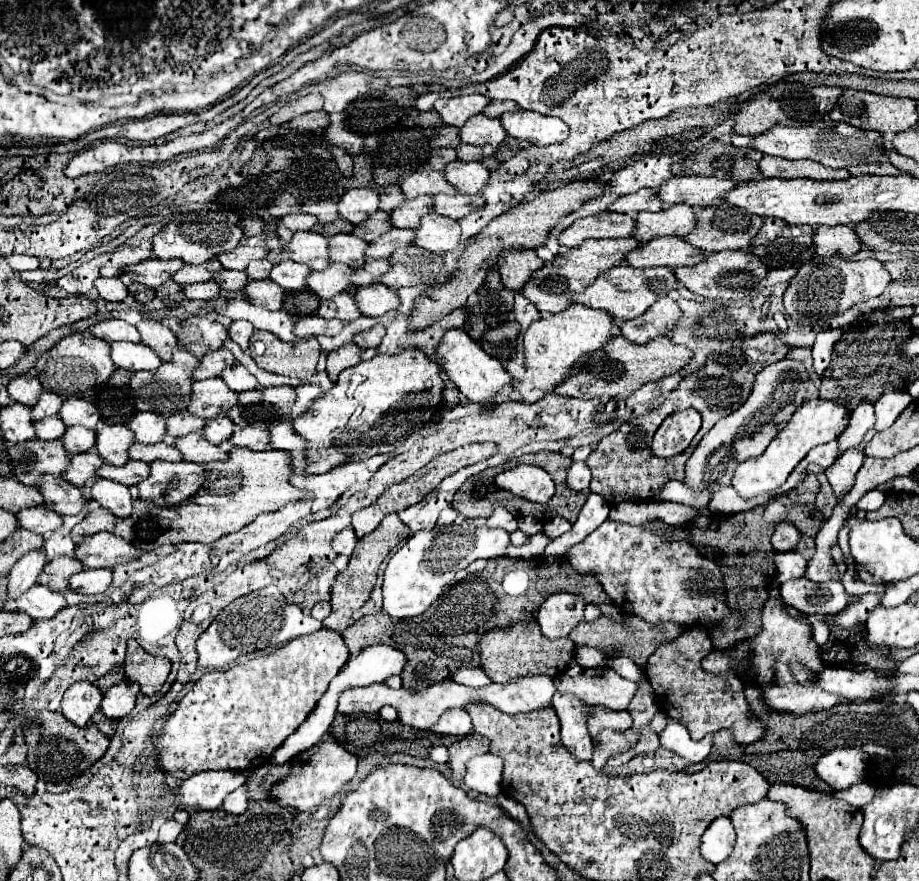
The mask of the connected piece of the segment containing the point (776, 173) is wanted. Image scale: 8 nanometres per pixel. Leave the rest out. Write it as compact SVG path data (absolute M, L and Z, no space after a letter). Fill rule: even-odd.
M763 156L759 170L765 178L809 178L809 180L847 180L847 170L825 168L813 160L785 160L777 156Z

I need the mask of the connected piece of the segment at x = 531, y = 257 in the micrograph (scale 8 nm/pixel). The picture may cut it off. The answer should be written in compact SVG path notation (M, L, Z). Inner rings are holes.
M515 250L515 254L503 254L503 258L499 258L501 280L505 288L513 290L515 294L523 292L523 286L541 266L543 260L539 260L539 256L531 250Z

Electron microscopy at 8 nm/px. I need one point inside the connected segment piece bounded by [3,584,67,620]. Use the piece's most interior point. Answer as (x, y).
(40, 602)

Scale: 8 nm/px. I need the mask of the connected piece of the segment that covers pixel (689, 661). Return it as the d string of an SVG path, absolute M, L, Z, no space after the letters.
M705 628L685 630L679 638L659 644L659 648L649 656L645 674L651 682L659 708L669 716L683 722L693 740L701 740L707 734L729 730L737 744L753 744L763 736L763 724L749 714L749 706L743 694L743 680L735 674L721 674L715 678L701 670L701 658L711 652L711 638Z

